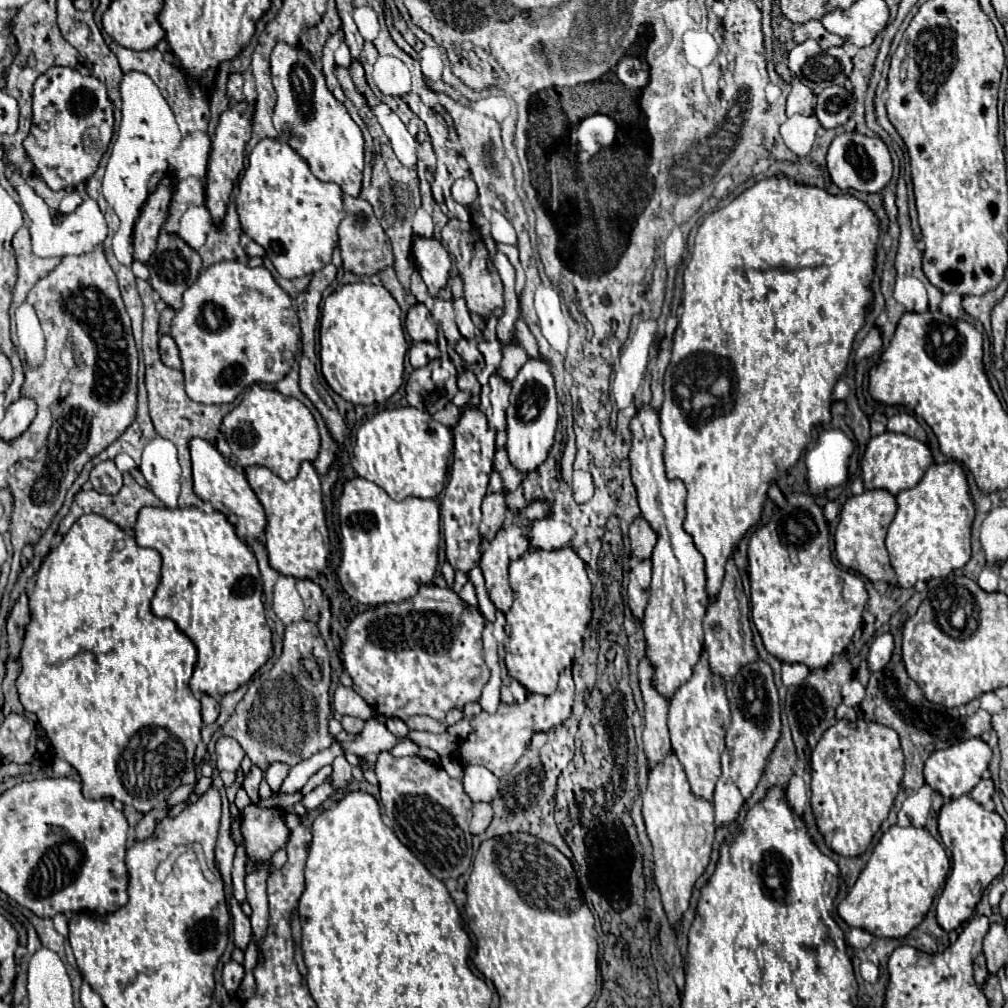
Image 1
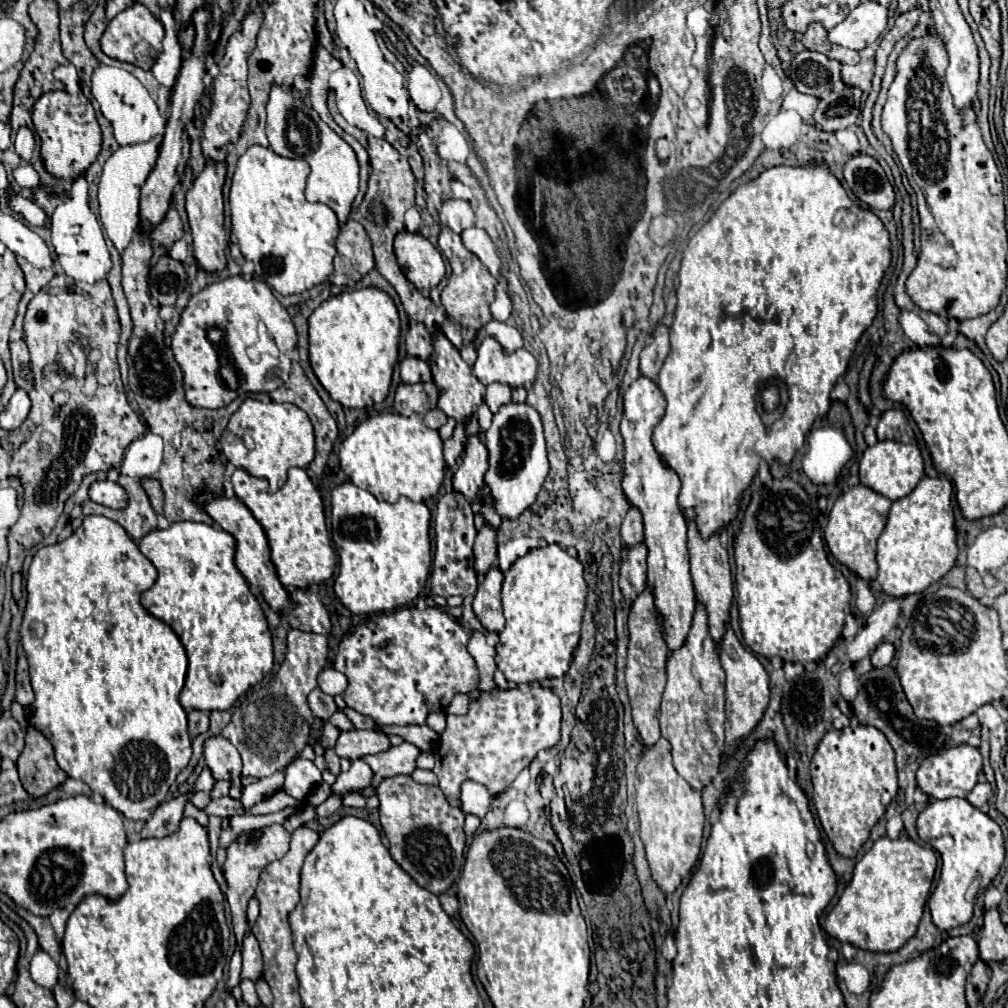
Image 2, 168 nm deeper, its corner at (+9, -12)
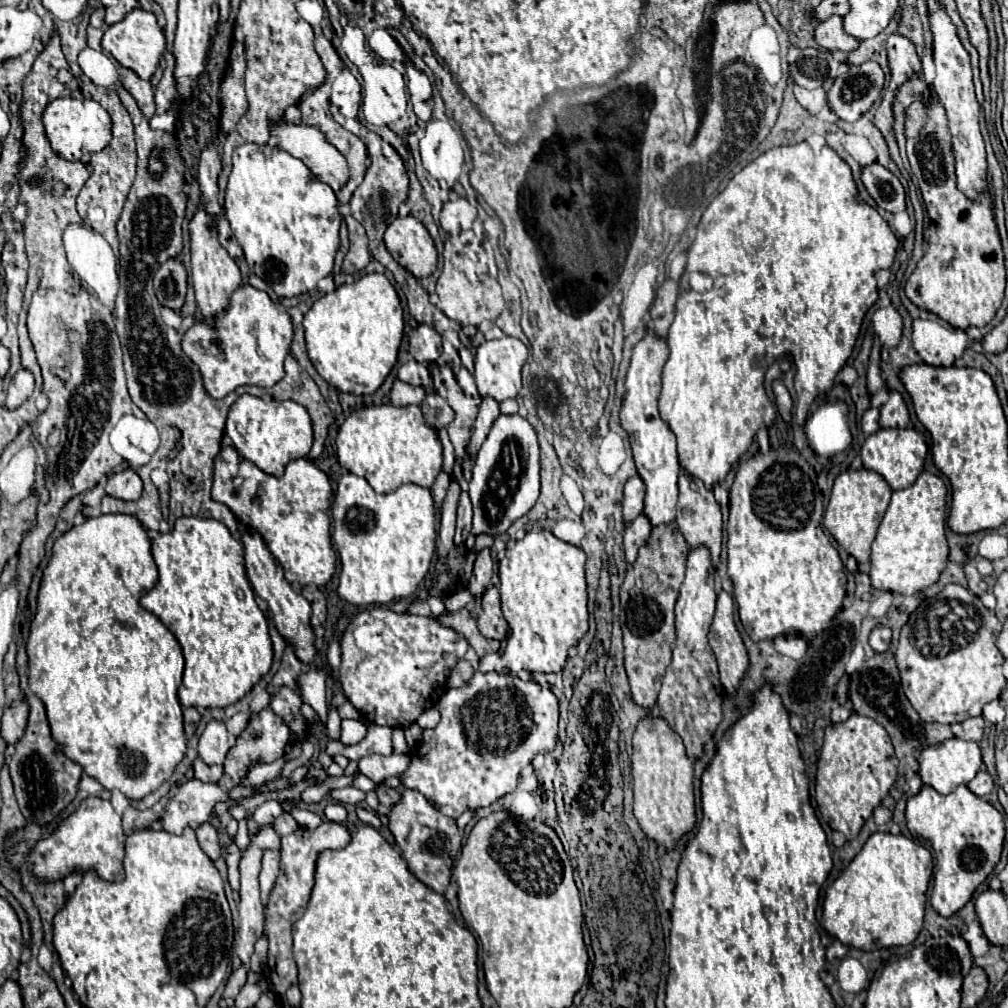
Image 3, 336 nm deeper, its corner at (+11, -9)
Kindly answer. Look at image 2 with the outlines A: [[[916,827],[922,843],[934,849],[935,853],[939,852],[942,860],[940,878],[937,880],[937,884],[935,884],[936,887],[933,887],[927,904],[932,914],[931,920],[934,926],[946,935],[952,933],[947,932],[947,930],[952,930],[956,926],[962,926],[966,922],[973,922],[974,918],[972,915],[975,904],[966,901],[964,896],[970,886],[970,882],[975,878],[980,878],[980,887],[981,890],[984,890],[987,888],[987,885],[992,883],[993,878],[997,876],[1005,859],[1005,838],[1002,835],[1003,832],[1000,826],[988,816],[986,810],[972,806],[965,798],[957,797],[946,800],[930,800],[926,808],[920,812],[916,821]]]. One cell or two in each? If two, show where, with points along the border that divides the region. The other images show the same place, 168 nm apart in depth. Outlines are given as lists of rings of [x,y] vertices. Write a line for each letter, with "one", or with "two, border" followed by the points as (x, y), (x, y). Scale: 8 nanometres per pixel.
A: one

